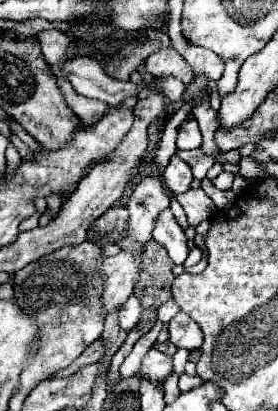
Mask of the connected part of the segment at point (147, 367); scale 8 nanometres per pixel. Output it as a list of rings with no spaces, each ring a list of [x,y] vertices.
[[[150,348],[142,360],[140,372],[136,374],[140,380],[164,380],[166,376],[172,374],[172,358],[158,352],[156,348]]]

